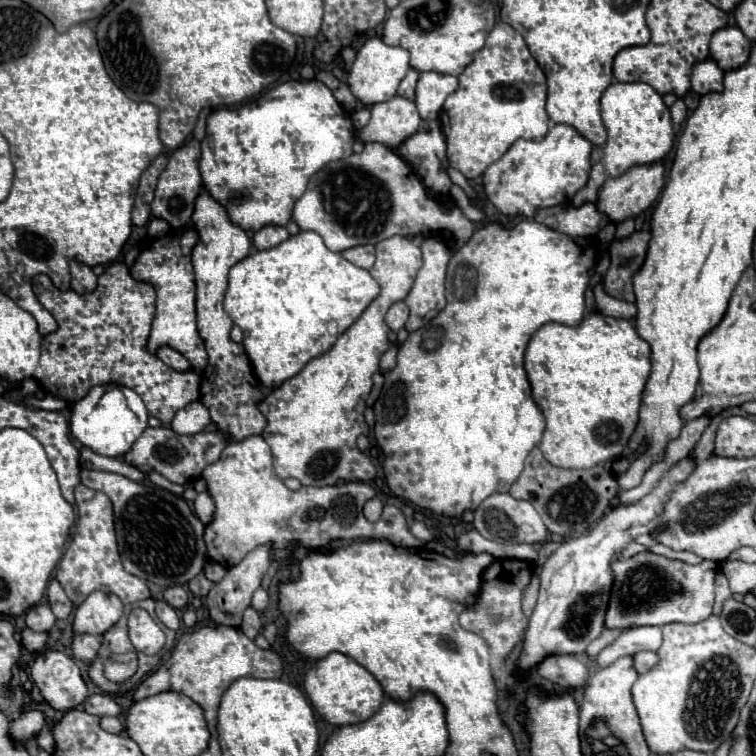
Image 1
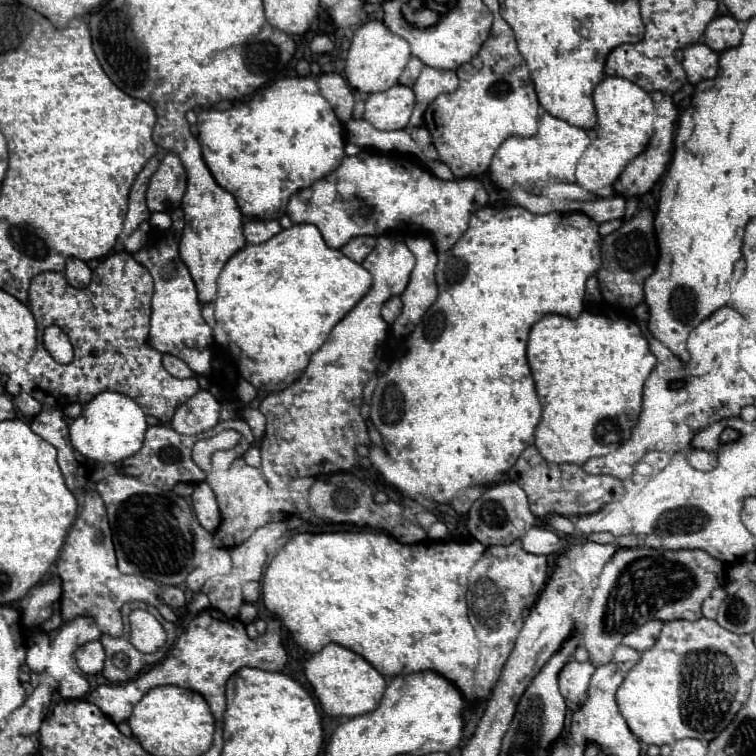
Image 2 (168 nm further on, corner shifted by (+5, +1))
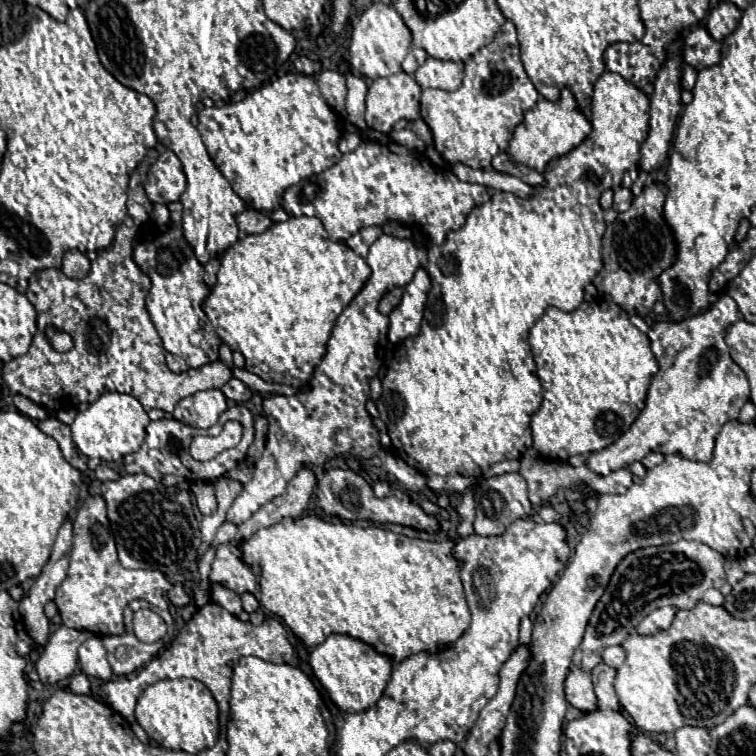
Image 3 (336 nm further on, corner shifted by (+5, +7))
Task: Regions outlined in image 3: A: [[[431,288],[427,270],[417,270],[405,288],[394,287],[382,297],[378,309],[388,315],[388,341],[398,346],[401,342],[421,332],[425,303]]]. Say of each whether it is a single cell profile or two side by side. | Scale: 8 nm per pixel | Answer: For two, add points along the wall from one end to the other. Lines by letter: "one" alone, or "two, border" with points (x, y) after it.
A: two, border (404, 288), (399, 302), (388, 315)

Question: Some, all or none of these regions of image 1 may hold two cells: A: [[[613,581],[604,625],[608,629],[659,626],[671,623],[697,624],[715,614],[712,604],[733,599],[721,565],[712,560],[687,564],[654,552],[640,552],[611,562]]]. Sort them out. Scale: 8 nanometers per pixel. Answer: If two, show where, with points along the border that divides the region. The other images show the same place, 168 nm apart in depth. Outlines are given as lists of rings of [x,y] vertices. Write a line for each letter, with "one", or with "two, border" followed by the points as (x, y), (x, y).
A: two, border (720, 571), (714, 579), (714, 600), (716, 603)

